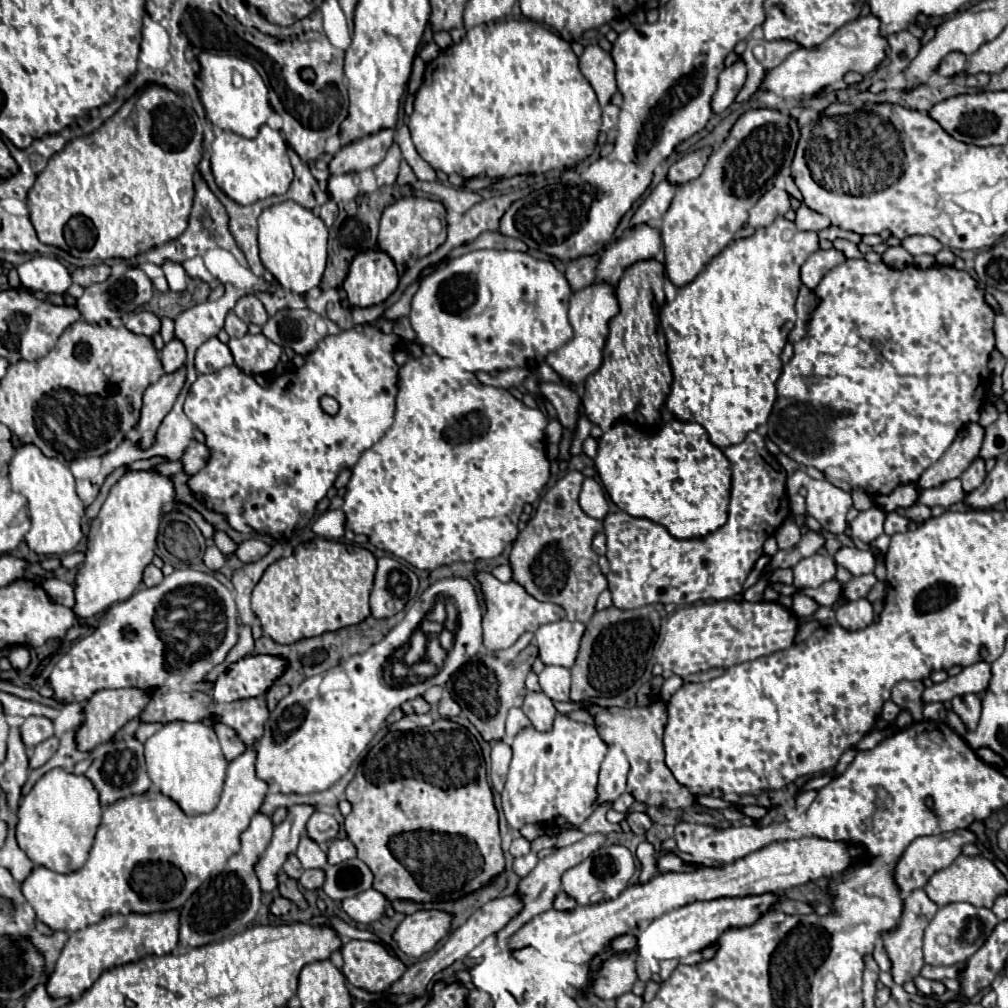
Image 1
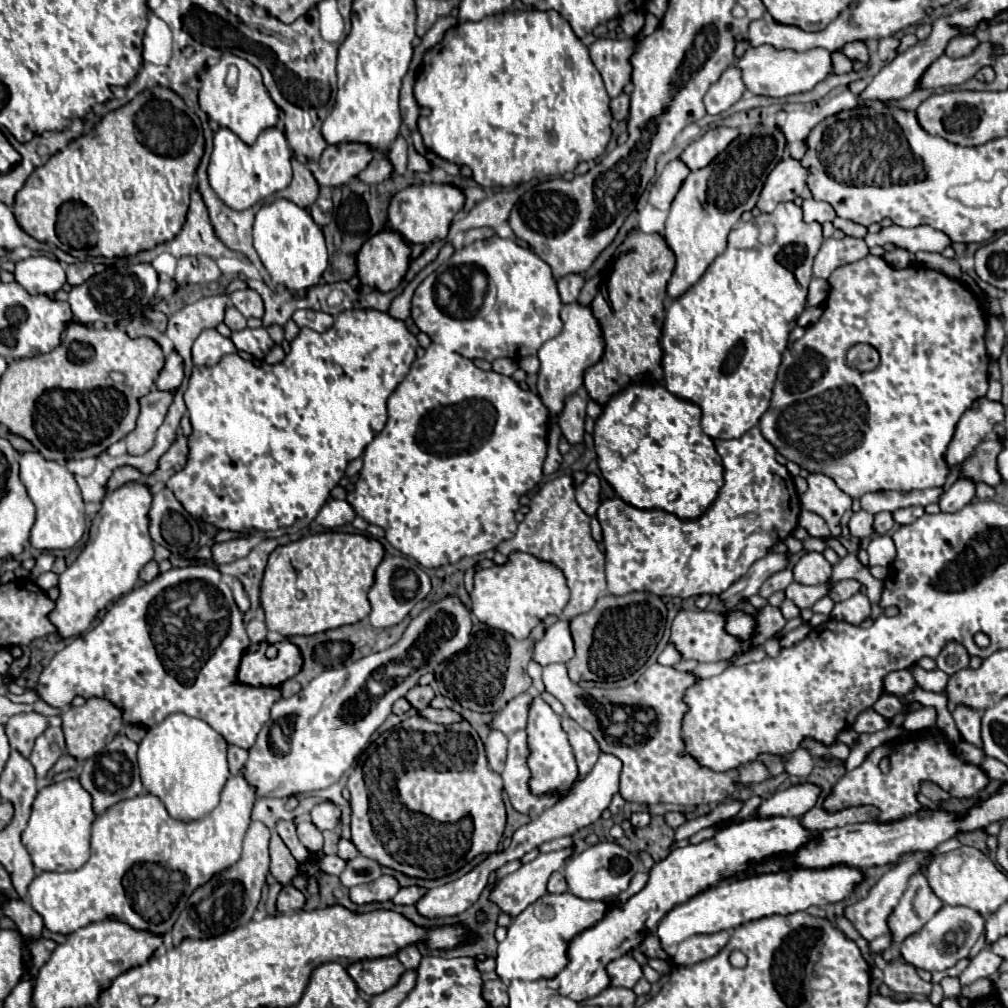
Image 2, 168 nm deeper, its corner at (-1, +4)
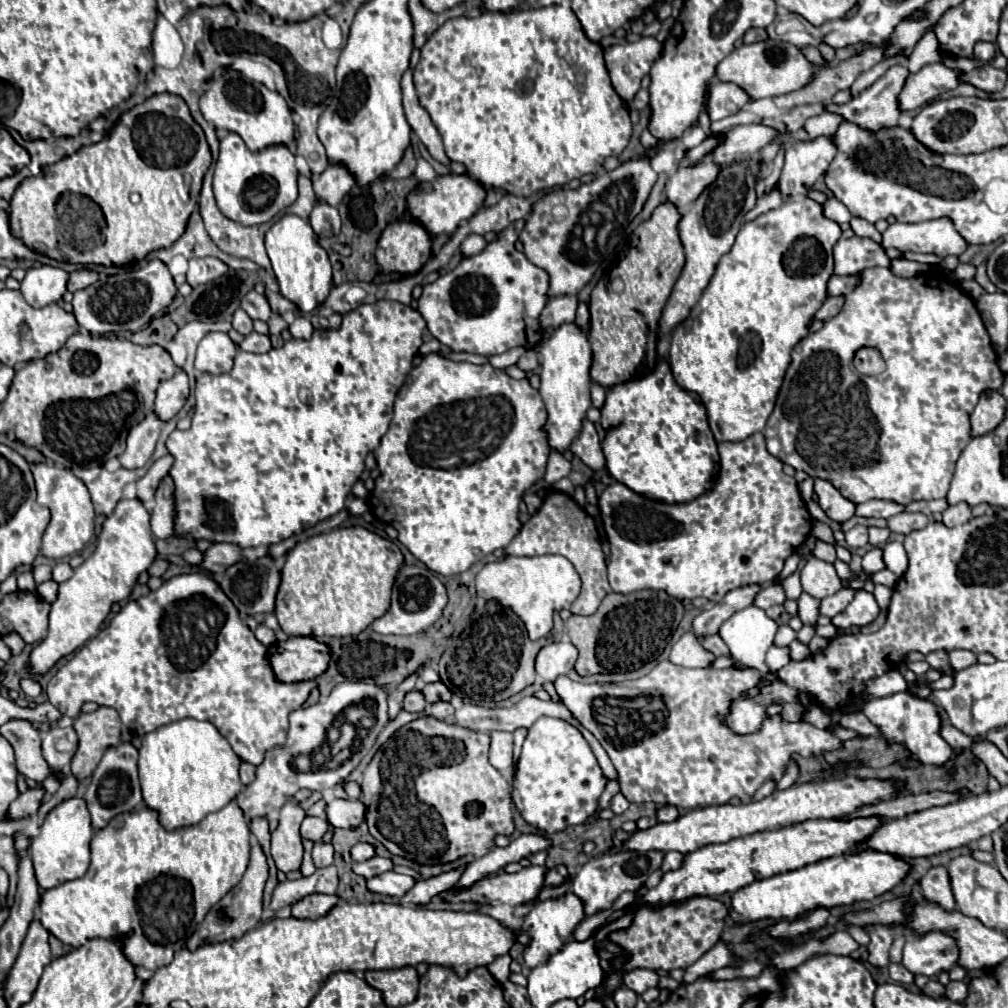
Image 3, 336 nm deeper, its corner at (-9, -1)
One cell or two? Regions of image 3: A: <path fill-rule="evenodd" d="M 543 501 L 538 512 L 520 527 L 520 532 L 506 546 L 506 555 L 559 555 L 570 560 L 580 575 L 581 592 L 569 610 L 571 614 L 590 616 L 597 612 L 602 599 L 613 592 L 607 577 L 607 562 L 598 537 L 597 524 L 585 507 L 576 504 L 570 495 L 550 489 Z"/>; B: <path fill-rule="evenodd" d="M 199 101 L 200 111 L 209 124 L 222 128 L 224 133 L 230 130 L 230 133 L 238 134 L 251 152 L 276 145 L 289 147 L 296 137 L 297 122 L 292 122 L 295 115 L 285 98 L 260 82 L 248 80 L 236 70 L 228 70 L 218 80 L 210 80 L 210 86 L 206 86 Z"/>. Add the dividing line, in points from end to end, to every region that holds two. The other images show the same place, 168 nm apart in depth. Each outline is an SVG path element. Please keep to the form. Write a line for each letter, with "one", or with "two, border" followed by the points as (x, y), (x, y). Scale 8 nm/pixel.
A: one
B: one

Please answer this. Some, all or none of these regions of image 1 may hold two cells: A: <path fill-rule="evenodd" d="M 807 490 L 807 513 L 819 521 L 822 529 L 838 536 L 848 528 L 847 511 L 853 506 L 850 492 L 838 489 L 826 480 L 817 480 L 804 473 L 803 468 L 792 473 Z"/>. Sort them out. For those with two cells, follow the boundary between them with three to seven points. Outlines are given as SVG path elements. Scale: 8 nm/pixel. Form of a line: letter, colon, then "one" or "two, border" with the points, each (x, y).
A: one

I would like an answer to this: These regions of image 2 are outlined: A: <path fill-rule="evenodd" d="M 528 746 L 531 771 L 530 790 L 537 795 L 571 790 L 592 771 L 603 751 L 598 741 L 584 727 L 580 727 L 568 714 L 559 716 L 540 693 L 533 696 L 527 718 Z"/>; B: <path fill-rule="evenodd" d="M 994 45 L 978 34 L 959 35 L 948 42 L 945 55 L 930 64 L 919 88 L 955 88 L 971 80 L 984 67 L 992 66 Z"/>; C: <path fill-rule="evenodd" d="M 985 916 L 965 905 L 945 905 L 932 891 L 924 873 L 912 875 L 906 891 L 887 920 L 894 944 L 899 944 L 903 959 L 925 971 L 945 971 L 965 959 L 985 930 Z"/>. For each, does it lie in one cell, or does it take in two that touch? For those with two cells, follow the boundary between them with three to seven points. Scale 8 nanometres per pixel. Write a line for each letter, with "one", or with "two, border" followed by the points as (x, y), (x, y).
A: two, border (561, 716), (560, 726), (571, 746), (577, 770), (573, 785)
B: two, border (981, 39), (968, 54), (958, 57), (945, 55)
C: two, border (943, 904), (919, 931), (908, 935), (899, 944)

